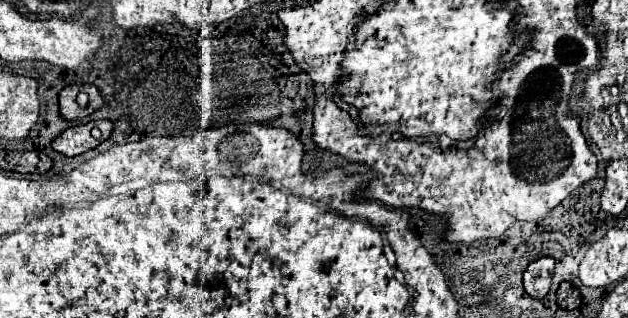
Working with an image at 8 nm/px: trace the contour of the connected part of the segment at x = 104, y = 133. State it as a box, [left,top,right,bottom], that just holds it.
[51,120,113,156]

